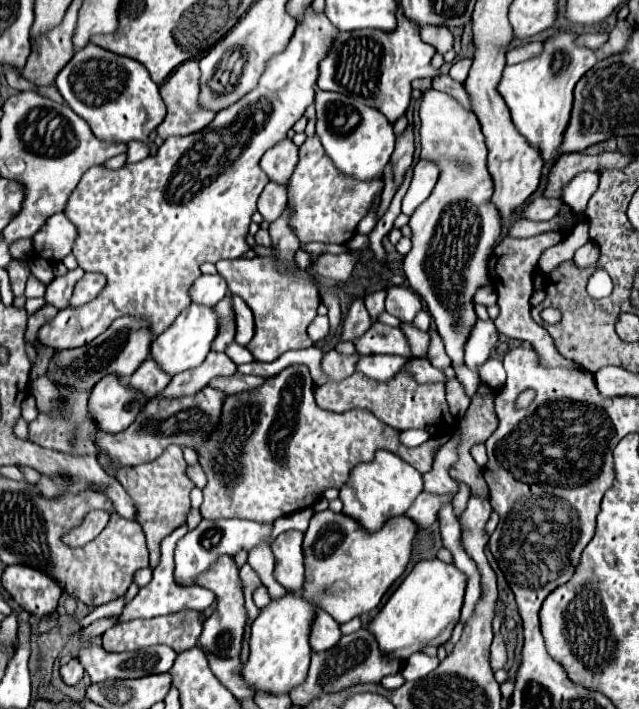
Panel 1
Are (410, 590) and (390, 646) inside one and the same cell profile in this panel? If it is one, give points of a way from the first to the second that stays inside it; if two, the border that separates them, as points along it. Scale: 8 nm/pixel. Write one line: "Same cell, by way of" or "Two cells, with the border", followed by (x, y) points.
Same cell, by way of (397, 631)

